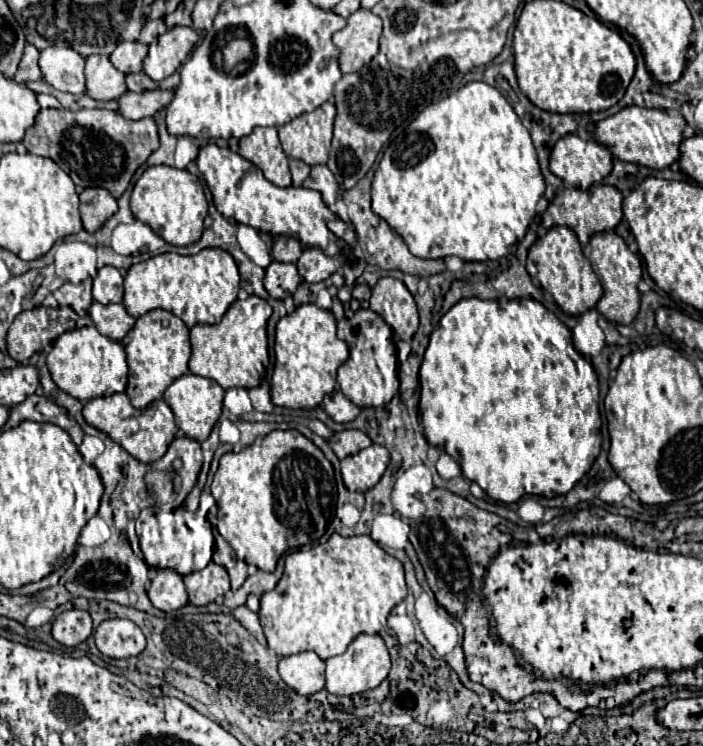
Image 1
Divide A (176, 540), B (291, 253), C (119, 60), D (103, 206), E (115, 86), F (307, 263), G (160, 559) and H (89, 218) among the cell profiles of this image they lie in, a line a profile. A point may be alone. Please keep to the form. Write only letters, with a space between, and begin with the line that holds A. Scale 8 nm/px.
A G
B
C
D H
E
F

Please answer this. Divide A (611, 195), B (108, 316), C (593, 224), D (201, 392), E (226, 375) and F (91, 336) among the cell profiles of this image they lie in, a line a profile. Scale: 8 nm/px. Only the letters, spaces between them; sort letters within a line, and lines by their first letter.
A C
B
D
E
F

